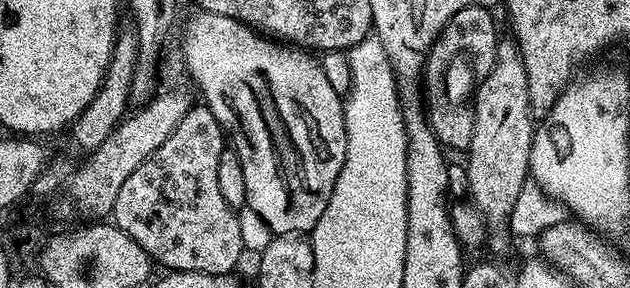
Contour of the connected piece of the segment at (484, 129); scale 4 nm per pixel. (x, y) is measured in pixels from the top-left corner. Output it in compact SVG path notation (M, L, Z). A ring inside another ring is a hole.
M511 36L501 37L496 43L496 59L494 60L494 68L490 68L490 72L486 76L486 80L480 82L480 87L476 89L474 95L474 105L476 111L474 112L474 140L470 140L468 149L466 151L466 157L468 157L468 190L472 195L470 195L471 201L474 203L477 210L484 215L485 223L489 227L492 226L496 230L500 230L496 235L491 235L490 246L492 242L493 255L504 256L508 250L508 238L510 239L510 234L505 227L508 224L508 217L510 216L512 209L514 208L514 200L518 200L518 192L522 192L525 182L529 181L530 171L528 165L530 164L530 148L532 147L532 135L534 133L534 119L532 116L532 109L530 108L530 88L528 87L528 81L526 80L526 64L523 63L522 52L518 48L516 39Z

